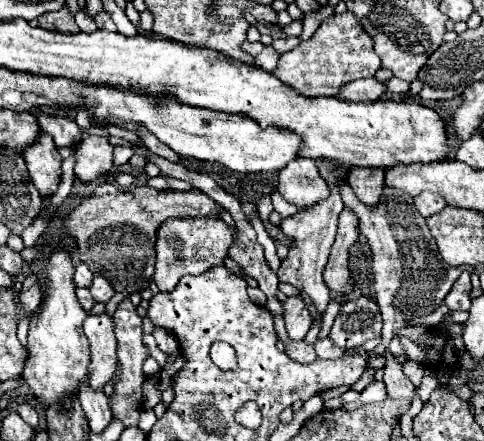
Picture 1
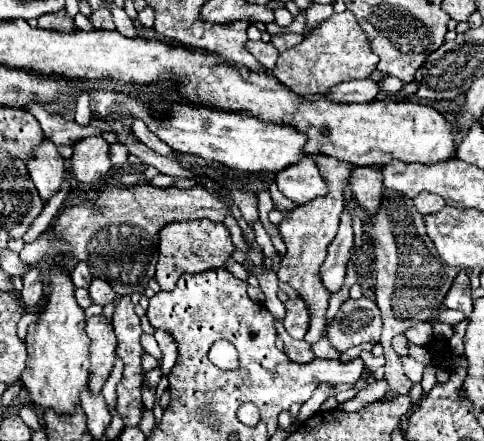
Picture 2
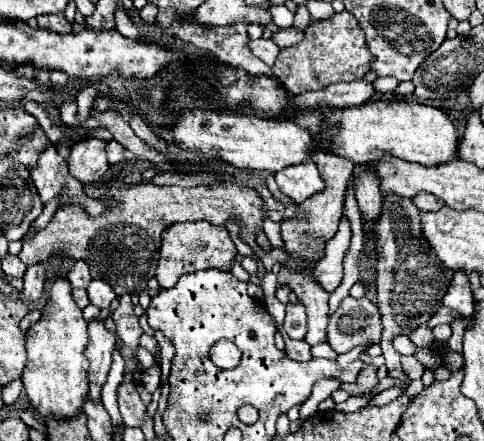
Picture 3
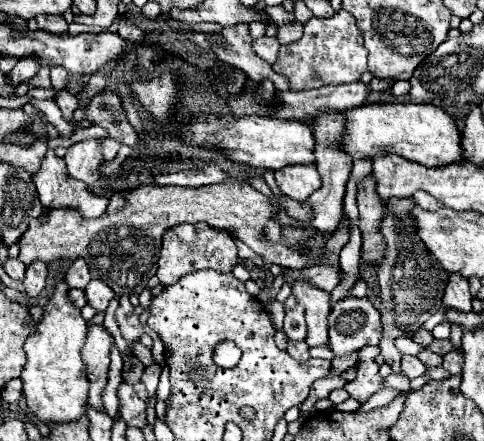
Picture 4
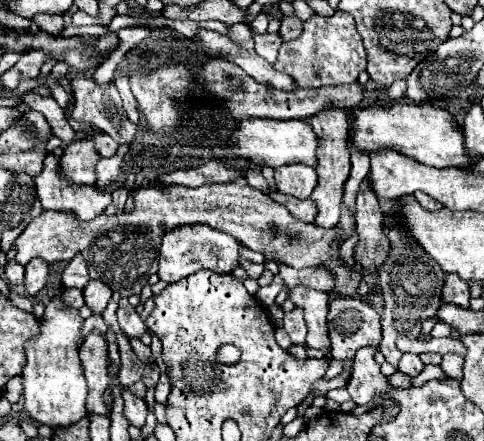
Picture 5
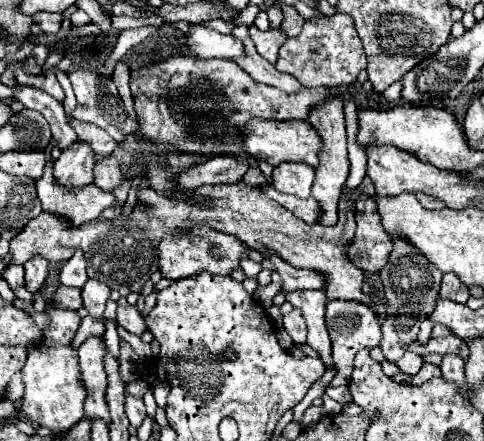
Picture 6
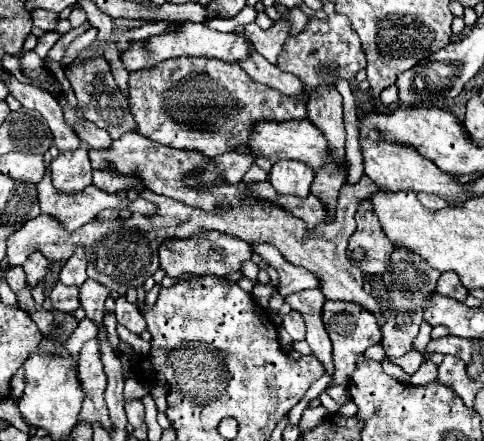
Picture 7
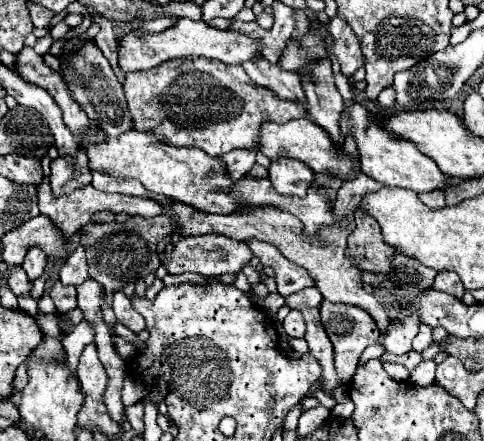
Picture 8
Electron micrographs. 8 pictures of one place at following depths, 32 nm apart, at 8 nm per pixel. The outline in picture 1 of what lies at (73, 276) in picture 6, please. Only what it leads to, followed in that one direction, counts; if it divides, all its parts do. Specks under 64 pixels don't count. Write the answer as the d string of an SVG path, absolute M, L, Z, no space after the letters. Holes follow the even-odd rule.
M82 262L76 266L76 272L74 272L74 284L80 286L80 288L88 288L92 284L92 272L90 268Z

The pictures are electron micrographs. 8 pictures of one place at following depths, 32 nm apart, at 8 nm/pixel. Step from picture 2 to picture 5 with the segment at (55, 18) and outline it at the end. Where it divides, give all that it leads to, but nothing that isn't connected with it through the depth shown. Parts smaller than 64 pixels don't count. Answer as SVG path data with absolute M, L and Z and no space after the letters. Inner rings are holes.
M40 14L40 16L34 16L32 18L42 32L46 34L58 34L62 28L64 28L64 20L60 14Z

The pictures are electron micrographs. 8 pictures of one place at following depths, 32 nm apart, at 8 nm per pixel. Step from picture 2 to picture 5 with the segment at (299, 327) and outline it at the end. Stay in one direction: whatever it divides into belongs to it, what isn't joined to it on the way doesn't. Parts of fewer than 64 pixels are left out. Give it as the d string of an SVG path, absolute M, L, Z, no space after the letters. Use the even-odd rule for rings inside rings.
M294 308L292 312L284 314L284 330L292 338L294 344L304 344L306 342L306 322L300 312L300 308Z

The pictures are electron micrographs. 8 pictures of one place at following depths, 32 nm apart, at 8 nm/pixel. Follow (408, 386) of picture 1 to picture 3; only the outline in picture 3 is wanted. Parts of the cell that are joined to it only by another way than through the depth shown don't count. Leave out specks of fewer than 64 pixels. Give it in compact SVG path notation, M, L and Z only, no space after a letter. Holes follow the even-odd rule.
M386 196L382 204L382 216L376 226L376 234L380 236L380 258L376 264L376 284L378 284L378 308L382 314L382 356L386 358L386 368L390 376L406 380L400 366L400 354L392 348L392 340L400 336L400 332L416 328L424 324L440 306L442 296L450 284L452 272L436 260L428 242L420 236L420 218L416 206L410 198Z

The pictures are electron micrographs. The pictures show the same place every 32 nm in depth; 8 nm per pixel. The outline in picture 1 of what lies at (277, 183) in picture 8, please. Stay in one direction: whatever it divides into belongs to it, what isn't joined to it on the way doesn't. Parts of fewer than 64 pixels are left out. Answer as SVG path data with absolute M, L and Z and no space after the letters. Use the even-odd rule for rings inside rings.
M310 158L294 160L280 170L278 192L298 208L306 208L318 200L328 198L330 194L328 184L316 168L316 162Z

